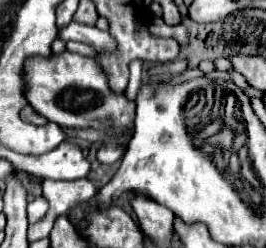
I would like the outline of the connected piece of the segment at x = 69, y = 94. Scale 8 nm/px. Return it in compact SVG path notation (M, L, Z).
M61 53L61 55L51 55L47 59L43 57L31 57L25 63L25 75L27 75L27 101L29 105L41 113L43 117L47 117L49 121L57 123L59 127L69 127L69 129L95 129L101 131L103 139L101 139L101 147L97 149L97 159L101 163L115 163L121 161L123 153L125 153L125 145L127 141L133 137L133 117L135 117L135 103L129 101L125 97L125 93L117 93L109 89L109 81L107 75L103 73L103 69L97 65L95 57L83 57L77 53Z

